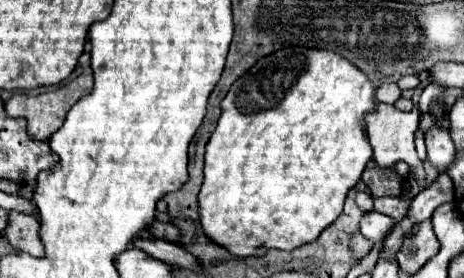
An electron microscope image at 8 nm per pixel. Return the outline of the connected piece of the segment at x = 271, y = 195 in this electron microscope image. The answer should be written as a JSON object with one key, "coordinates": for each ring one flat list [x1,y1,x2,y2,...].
{"coordinates":[[287,46,277,50,275,54,269,54,261,58,247,74,243,74,227,92,227,96,221,102,221,118,207,142,205,152,205,180,199,192,199,218,203,232,211,242,223,246,229,250,235,258,249,258,249,256,263,256,265,250,277,248,277,250,295,250,301,244,313,242,319,238,319,234,337,220,337,216,343,212,343,202,347,192,361,180,361,174,367,166,367,162,373,158,373,150,369,144,369,138,365,134,365,114,375,108,375,88,369,82,361,70,357,70,351,62,345,62,339,54,331,50,311,50,311,48,299,48,299,46]]}

